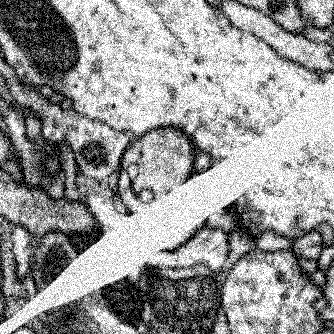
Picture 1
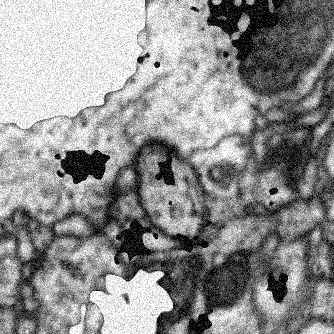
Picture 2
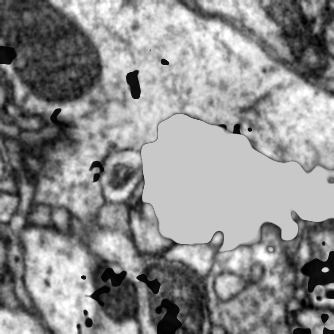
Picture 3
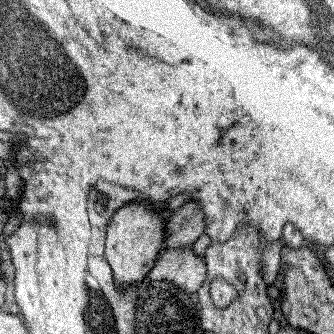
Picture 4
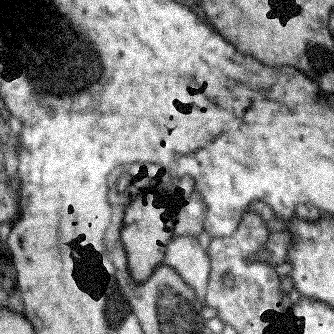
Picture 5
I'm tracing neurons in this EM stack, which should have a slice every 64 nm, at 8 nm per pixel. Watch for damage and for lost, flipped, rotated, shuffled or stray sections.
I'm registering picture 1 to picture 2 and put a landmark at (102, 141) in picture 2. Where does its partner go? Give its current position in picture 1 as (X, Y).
(223, 130)

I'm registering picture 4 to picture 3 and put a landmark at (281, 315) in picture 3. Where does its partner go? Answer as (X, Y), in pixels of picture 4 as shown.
(268, 333)

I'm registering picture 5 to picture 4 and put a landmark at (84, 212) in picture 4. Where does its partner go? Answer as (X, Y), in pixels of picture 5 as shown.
(97, 195)

